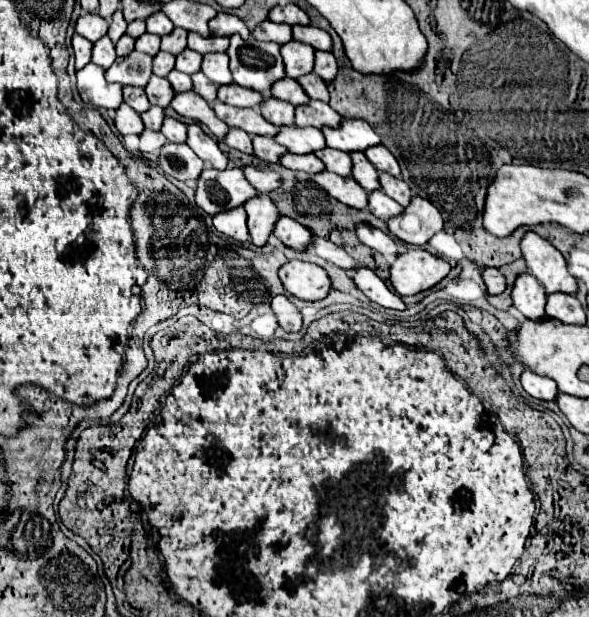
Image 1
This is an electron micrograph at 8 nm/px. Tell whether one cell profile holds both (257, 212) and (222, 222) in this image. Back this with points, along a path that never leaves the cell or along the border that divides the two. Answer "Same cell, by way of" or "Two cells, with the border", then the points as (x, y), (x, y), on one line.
Two cells, with the border (244, 205), (245, 211), (247, 212), (247, 227), (250, 233), (250, 241)

